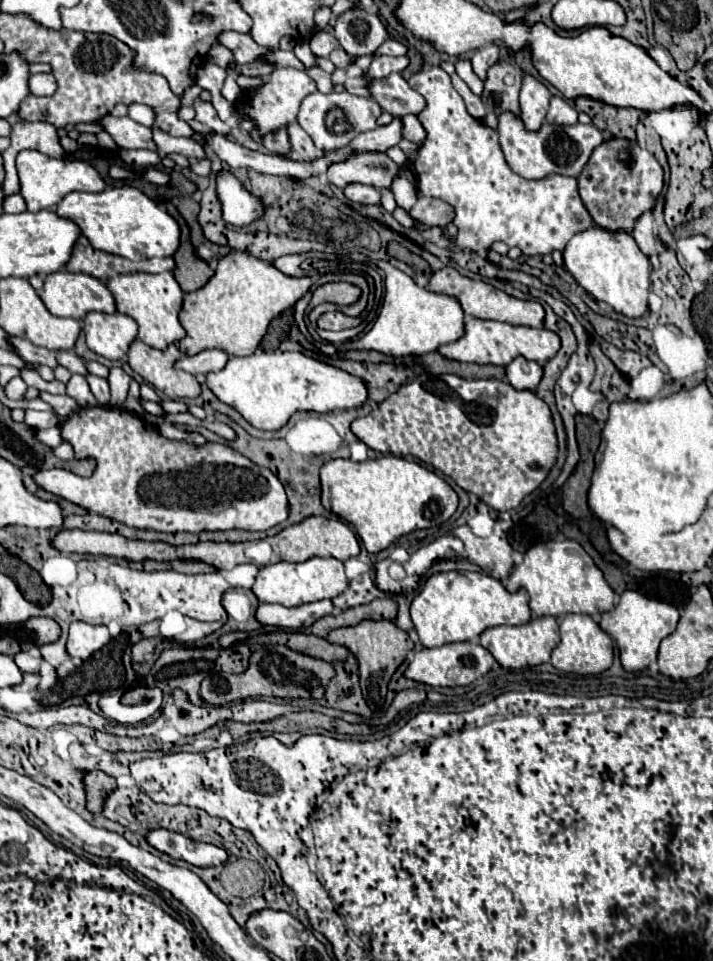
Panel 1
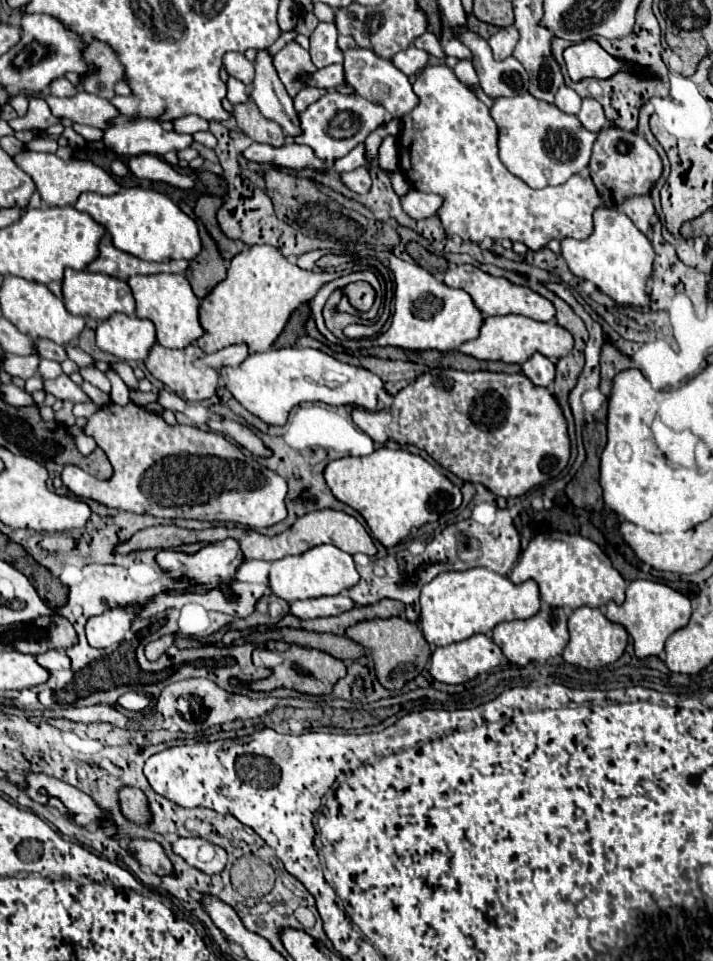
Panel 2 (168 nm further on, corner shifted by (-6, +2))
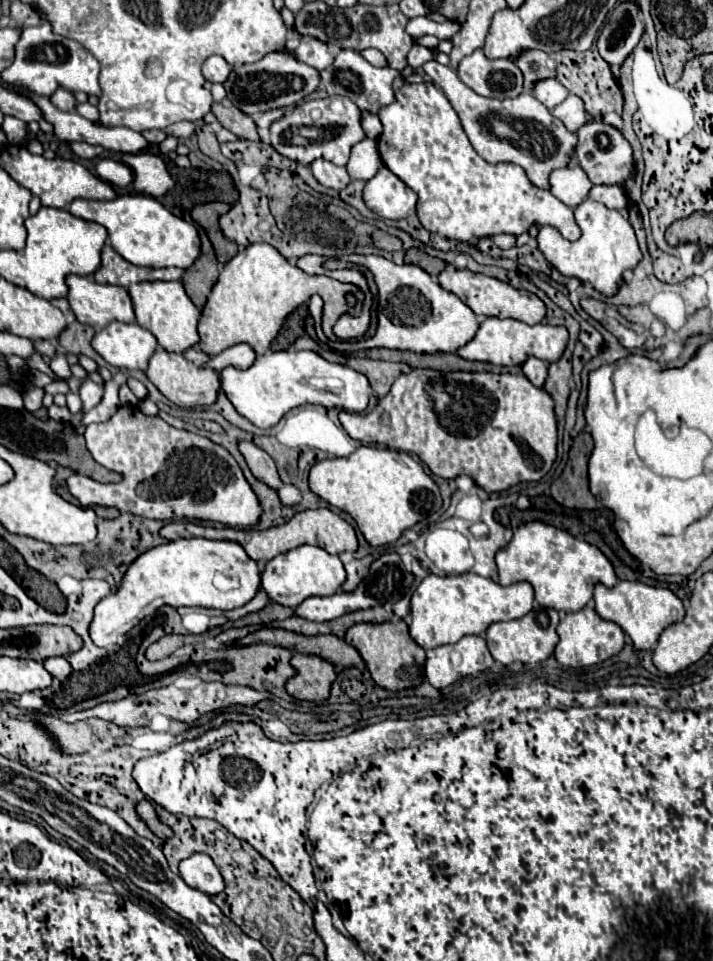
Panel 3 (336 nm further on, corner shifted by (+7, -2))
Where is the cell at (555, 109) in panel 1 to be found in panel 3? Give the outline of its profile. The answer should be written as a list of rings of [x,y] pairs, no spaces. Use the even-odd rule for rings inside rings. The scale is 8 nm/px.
[[[544,78],[538,80],[532,88],[532,94],[548,108],[554,110],[554,106],[558,106],[560,102],[564,102],[568,98],[568,90],[564,88],[564,84],[560,84],[556,78]]]

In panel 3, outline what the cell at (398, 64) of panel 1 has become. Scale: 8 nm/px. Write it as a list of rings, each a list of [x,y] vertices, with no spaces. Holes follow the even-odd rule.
[[[414,44],[412,50],[408,52],[408,64],[412,68],[420,68],[424,62],[428,62],[432,58],[434,58],[434,50],[430,50],[426,46],[420,46],[420,44]]]

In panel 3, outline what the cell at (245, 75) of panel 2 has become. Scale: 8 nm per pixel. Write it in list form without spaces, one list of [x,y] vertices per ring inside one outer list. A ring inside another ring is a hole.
[[[208,56],[202,64],[202,74],[208,82],[226,82],[232,66],[222,56]]]

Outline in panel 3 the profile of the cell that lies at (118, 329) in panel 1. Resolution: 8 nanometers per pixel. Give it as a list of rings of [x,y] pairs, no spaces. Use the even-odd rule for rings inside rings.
[[[112,322],[96,332],[92,346],[112,366],[146,370],[148,360],[158,348],[158,340],[138,324]]]

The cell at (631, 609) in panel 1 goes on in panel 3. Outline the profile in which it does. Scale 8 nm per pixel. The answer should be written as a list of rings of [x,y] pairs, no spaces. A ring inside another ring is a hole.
[[[620,580],[616,586],[608,588],[604,584],[596,584],[594,588],[596,612],[610,622],[622,626],[622,630],[632,638],[636,650],[652,650],[664,628],[676,624],[684,618],[682,600],[668,588],[654,588],[642,582]]]

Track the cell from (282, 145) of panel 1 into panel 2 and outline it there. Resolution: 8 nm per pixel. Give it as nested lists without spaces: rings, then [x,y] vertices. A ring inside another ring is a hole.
[[[253,102],[247,104],[237,104],[233,116],[237,118],[239,128],[255,142],[263,142],[263,144],[271,144],[271,146],[283,146],[285,144],[285,134],[283,128],[265,118],[257,106],[253,106]]]

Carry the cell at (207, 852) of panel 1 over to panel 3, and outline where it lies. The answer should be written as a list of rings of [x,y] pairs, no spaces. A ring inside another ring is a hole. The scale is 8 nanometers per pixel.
[[[192,854],[192,858],[182,860],[180,876],[190,888],[208,896],[216,896],[224,890],[224,878],[208,854]]]

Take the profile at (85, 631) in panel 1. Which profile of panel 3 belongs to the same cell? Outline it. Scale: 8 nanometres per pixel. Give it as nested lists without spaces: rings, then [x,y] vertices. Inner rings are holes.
[[[180,538],[142,552],[122,576],[116,594],[102,598],[96,606],[90,636],[96,646],[112,648],[120,636],[132,630],[142,618],[154,614],[162,604],[202,606],[234,610],[248,604],[260,590],[260,570],[238,542]]]

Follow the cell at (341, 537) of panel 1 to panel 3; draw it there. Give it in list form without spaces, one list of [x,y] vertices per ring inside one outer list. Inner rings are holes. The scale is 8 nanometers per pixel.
[[[328,508],[298,512],[284,526],[274,526],[274,528],[268,528],[268,530],[262,530],[262,532],[258,532],[258,530],[236,530],[236,528],[212,528],[212,526],[198,526],[198,524],[192,524],[192,522],[172,522],[172,524],[162,528],[162,536],[166,540],[194,538],[194,536],[202,536],[202,538],[208,538],[208,540],[232,540],[232,542],[242,544],[244,550],[248,552],[248,556],[254,558],[254,560],[272,560],[274,556],[278,556],[282,552],[288,552],[292,548],[298,548],[302,544],[320,546],[330,554],[342,554],[346,550],[354,552],[358,548],[354,528]]]

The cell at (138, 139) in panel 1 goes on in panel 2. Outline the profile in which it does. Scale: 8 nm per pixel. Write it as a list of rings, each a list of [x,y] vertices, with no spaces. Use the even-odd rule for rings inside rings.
[[[77,92],[71,98],[57,98],[57,96],[43,96],[49,102],[49,108],[59,118],[69,118],[79,124],[95,126],[105,130],[121,112],[105,98],[99,98],[89,92]]]

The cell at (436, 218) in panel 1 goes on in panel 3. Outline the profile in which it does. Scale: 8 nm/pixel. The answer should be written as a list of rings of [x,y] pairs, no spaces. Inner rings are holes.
[[[382,164],[376,176],[366,180],[362,200],[378,216],[402,220],[410,214],[410,210],[416,208],[418,196],[390,168]]]

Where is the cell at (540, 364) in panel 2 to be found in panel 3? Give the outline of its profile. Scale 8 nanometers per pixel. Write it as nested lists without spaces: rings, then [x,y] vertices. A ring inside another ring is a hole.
[[[530,356],[530,358],[524,362],[522,370],[524,370],[526,378],[528,378],[534,386],[538,386],[538,388],[544,386],[544,380],[546,380],[546,376],[548,376],[548,364],[546,364],[544,360],[538,360],[538,358]]]

